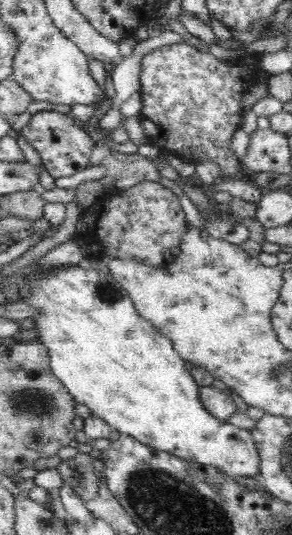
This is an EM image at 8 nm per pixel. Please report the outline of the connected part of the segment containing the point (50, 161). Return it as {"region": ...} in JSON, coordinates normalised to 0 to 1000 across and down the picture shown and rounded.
{"region":[[[134,207],[106,215],[99,230],[79,236],[68,245],[92,258],[99,269],[130,282],[147,310],[185,335],[247,329],[247,325],[308,310],[308,290],[325,269],[305,264],[298,252],[267,236],[253,234],[247,213]]]}

